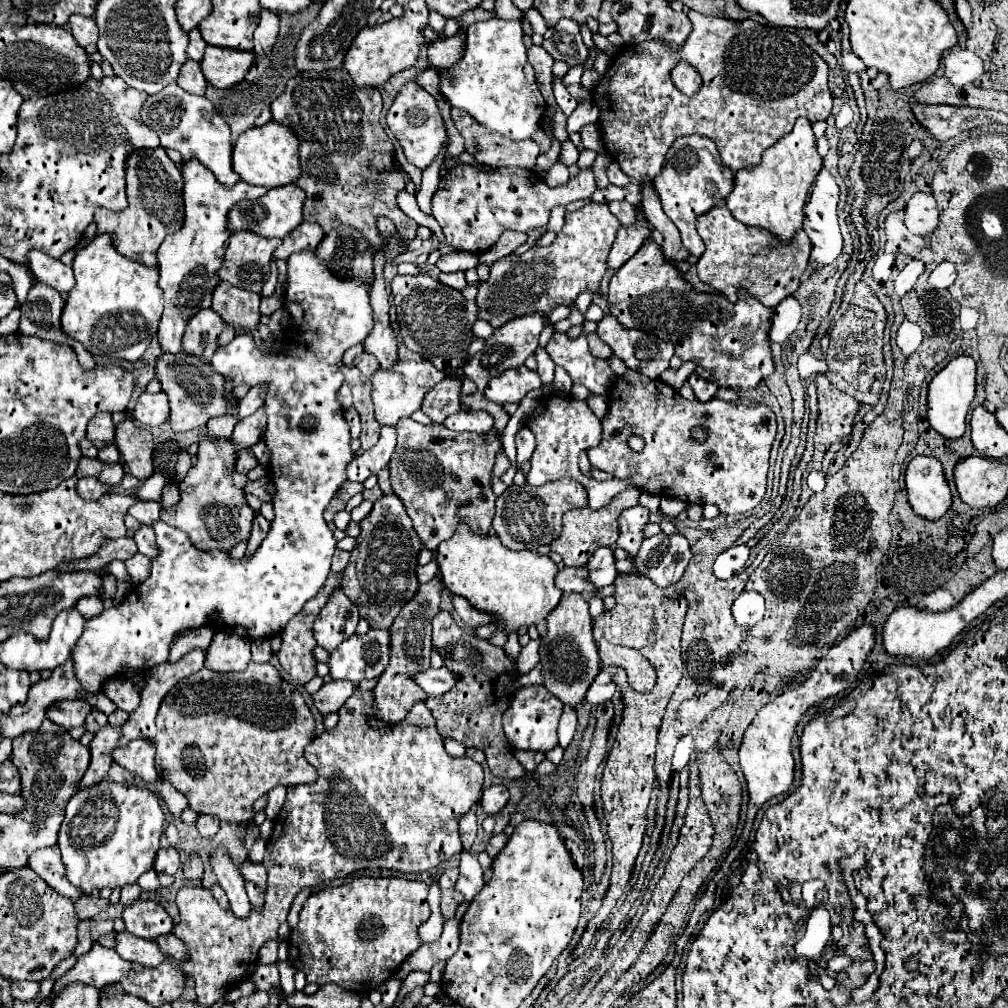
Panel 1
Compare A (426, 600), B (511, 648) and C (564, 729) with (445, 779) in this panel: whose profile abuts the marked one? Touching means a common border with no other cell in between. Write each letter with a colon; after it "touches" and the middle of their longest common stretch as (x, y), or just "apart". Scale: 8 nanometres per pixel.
A: touches (407, 713)
B: apart
C: apart

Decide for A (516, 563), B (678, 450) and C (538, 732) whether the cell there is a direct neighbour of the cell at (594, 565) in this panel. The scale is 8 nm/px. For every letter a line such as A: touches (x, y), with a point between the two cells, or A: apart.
A: apart
B: apart
C: apart

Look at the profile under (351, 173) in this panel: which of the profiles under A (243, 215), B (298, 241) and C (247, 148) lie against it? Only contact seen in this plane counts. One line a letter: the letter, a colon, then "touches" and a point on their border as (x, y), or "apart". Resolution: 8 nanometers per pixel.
A: touches (305, 198)
B: touches (316, 223)
C: touches (299, 145)

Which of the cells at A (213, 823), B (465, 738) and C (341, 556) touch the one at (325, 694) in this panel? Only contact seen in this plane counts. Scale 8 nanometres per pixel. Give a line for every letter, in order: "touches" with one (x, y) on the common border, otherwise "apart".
A: apart
B: apart
C: apart

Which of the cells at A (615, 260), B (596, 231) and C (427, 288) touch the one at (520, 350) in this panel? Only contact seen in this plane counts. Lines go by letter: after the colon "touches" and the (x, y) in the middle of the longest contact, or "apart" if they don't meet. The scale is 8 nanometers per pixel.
A: apart
B: touches (521, 315)
C: touches (462, 369)

